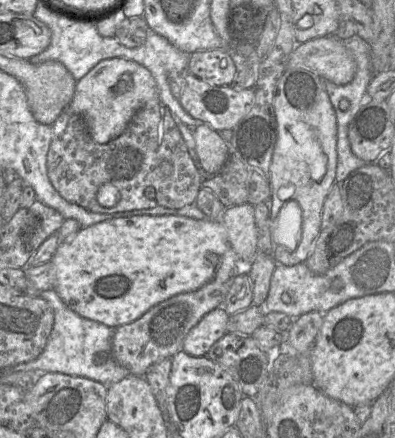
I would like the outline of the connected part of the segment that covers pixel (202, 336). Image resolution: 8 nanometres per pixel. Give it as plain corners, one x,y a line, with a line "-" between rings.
218,307
207,314
188,332
182,350
195,357
205,356
212,345
227,333
229,314

